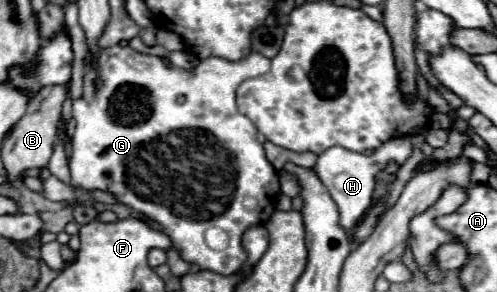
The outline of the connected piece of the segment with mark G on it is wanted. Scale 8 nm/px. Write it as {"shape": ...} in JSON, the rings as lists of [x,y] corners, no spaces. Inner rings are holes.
{"shape":[[[111,46],[111,48],[105,48],[97,60],[97,68],[95,70],[89,70],[85,72],[83,76],[83,96],[79,100],[73,102],[73,122],[75,122],[75,132],[73,132],[73,138],[71,138],[71,156],[69,156],[69,170],[71,170],[71,182],[77,184],[79,188],[85,188],[85,190],[105,190],[105,192],[111,192],[117,202],[123,202],[125,206],[129,206],[131,210],[147,216],[149,220],[157,222],[163,232],[171,238],[175,250],[181,254],[181,258],[189,264],[197,264],[201,270],[213,270],[213,272],[219,272],[219,274],[235,274],[241,264],[247,260],[247,252],[241,244],[241,236],[243,232],[249,228],[249,226],[255,226],[255,224],[261,224],[261,222],[267,222],[271,212],[275,210],[275,198],[279,198],[279,174],[277,170],[271,166],[271,162],[267,160],[265,156],[265,150],[263,150],[263,144],[259,142],[257,138],[257,128],[255,124],[239,114],[237,110],[237,104],[235,104],[235,90],[241,82],[245,82],[247,78],[253,78],[253,76],[261,76],[263,72],[267,72],[271,66],[271,60],[265,58],[263,54],[259,52],[253,52],[249,54],[245,60],[241,62],[229,62],[229,60],[223,60],[223,58],[205,58],[201,60],[195,70],[181,70],[181,68],[175,68],[175,66],[167,66],[163,58],[159,56],[151,56],[151,54],[141,54],[129,46],[121,48],[121,46]],[[179,96],[185,96],[185,102],[177,102]],[[245,198],[255,198],[257,206],[253,210],[249,210],[245,206]],[[211,226],[217,226],[217,228],[223,228],[227,234],[229,234],[229,246],[221,252],[217,250],[211,250],[207,244],[205,244],[205,230],[211,228]]]}

